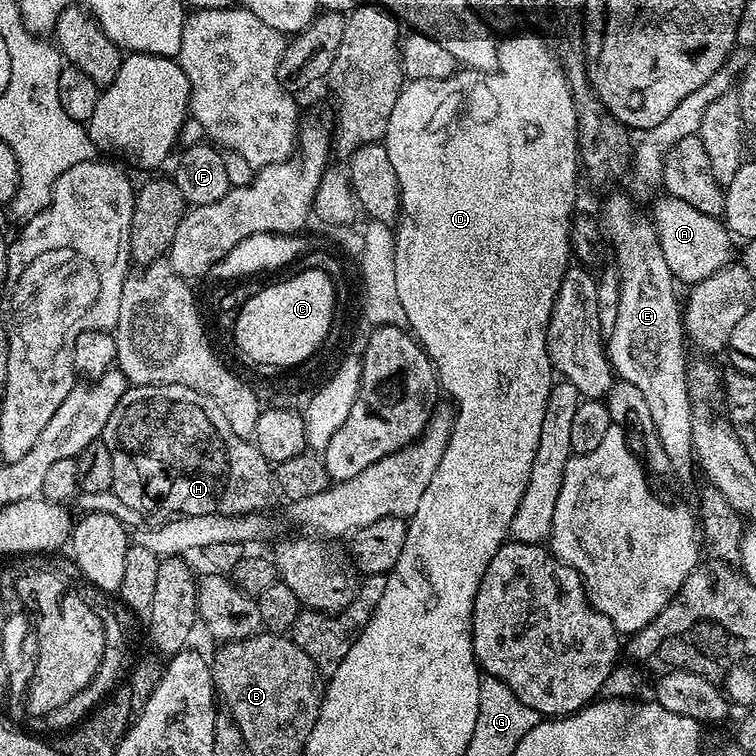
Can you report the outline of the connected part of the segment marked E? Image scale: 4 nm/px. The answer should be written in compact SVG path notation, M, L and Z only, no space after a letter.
M612 192L604 200L604 216L608 219L608 232L606 228L606 236L612 239L612 248L616 251L615 265L618 267L620 276L621 297L618 305L618 318L615 319L614 334L606 341L606 351L608 360L612 363L613 373L619 379L630 382L630 386L634 386L646 398L646 406L650 406L650 418L654 418L654 430L658 430L658 442L662 442L662 450L666 450L666 458L670 460L670 466L674 476L680 480L688 480L692 476L692 468L694 472L694 449L692 446L692 406L693 402L690 398L690 390L688 389L688 365L690 363L690 356L684 353L686 349L686 337L684 335L684 317L682 315L682 300L681 297L676 297L676 288L678 288L677 281L673 279L668 266L666 266L665 255L662 252L662 246L659 244L659 234L656 233L656 225L653 221L643 216L642 213L636 209L636 204L631 195L627 192Z

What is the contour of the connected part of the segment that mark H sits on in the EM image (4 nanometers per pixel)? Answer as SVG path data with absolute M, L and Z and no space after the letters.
M181 384L129 386L122 398L118 398L118 406L114 406L114 414L110 414L106 422L102 439L106 450L110 450L110 462L114 462L111 492L140 513L243 516L263 513L263 508L272 500L273 465L256 449L251 439L230 430L230 422L226 422L226 414L222 414L222 406L218 406L212 396L198 390L190 390Z

